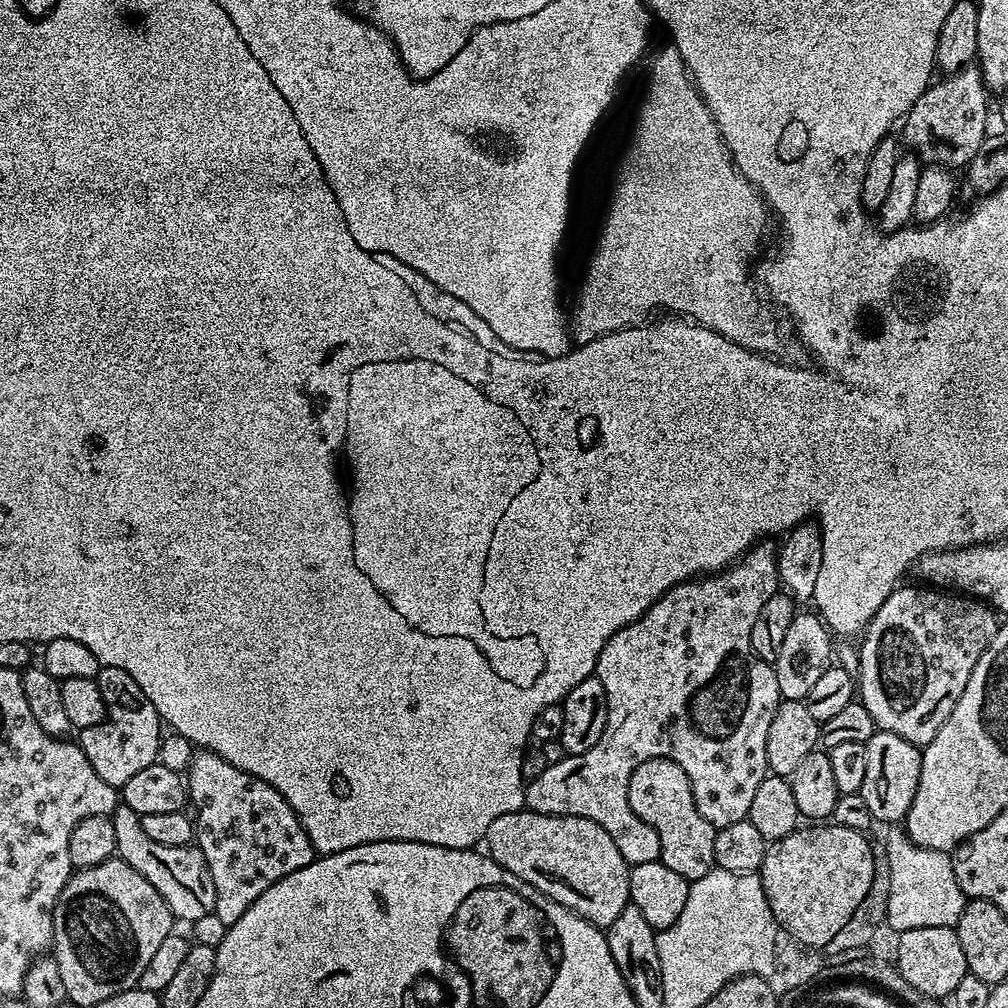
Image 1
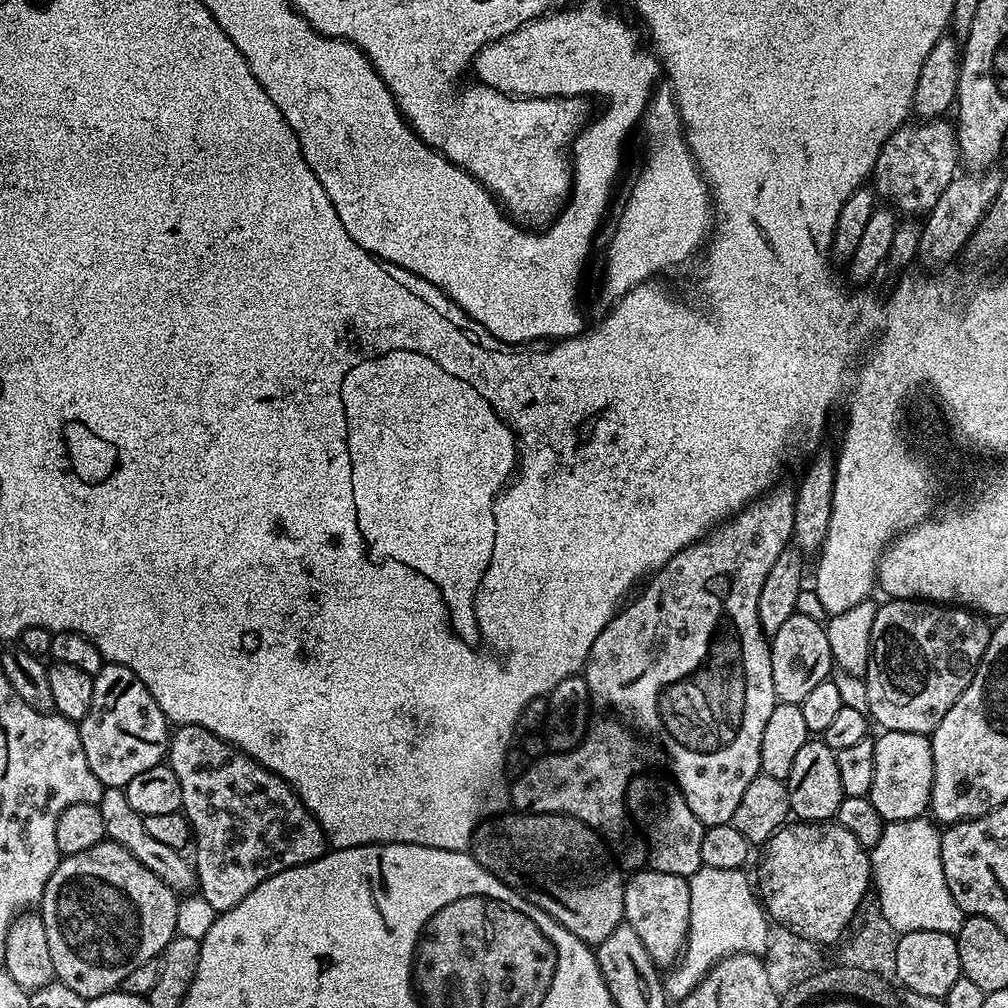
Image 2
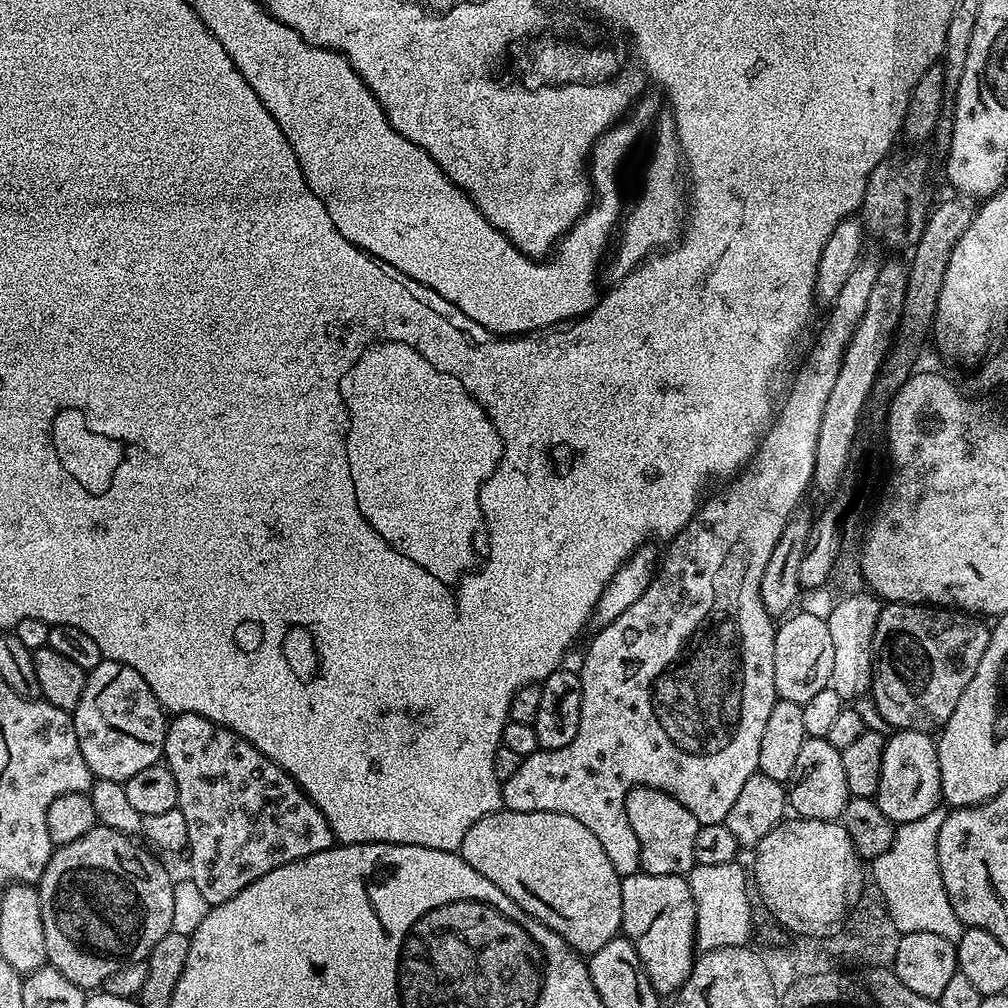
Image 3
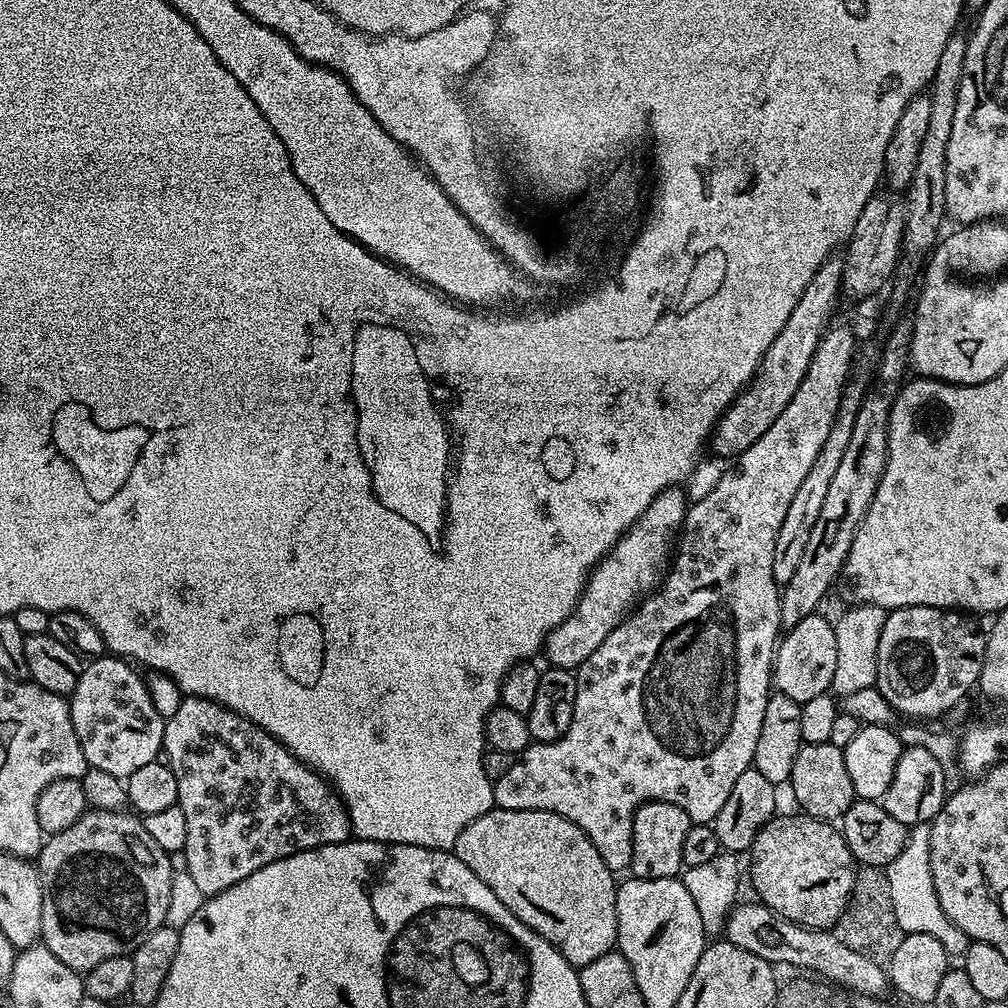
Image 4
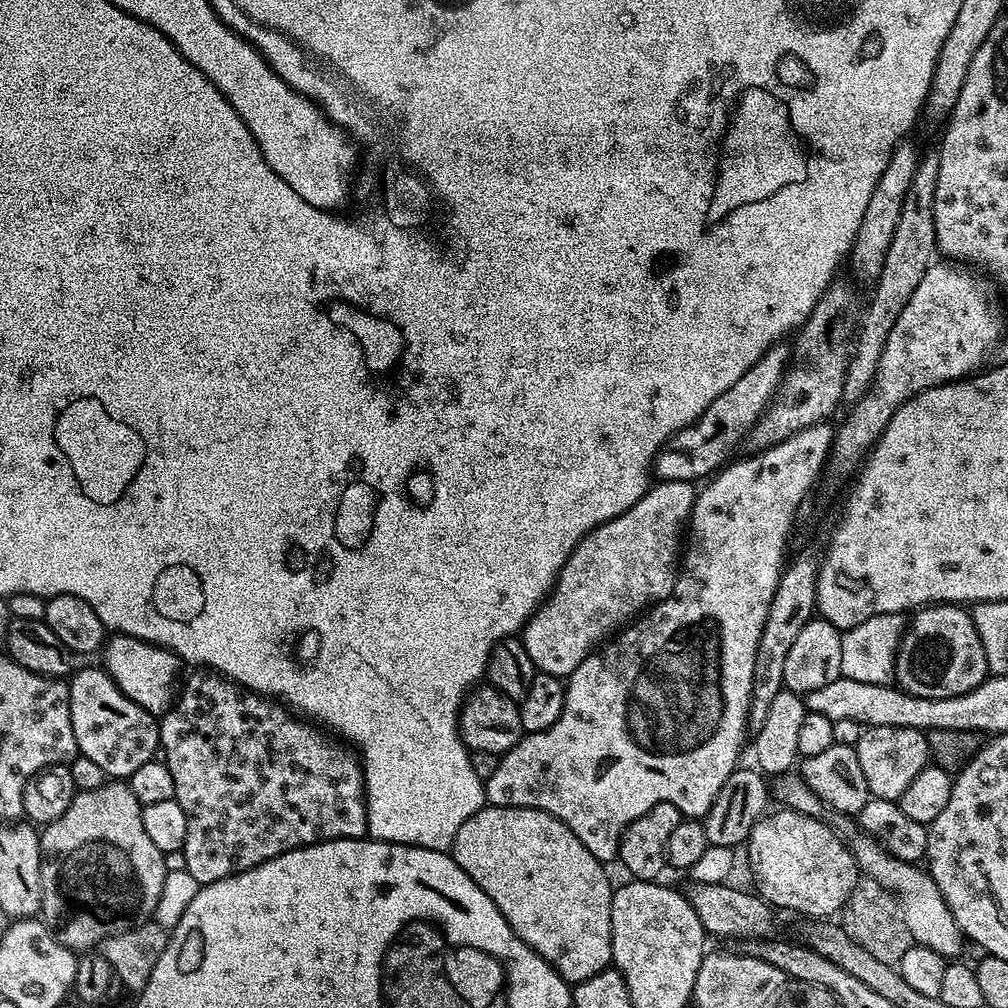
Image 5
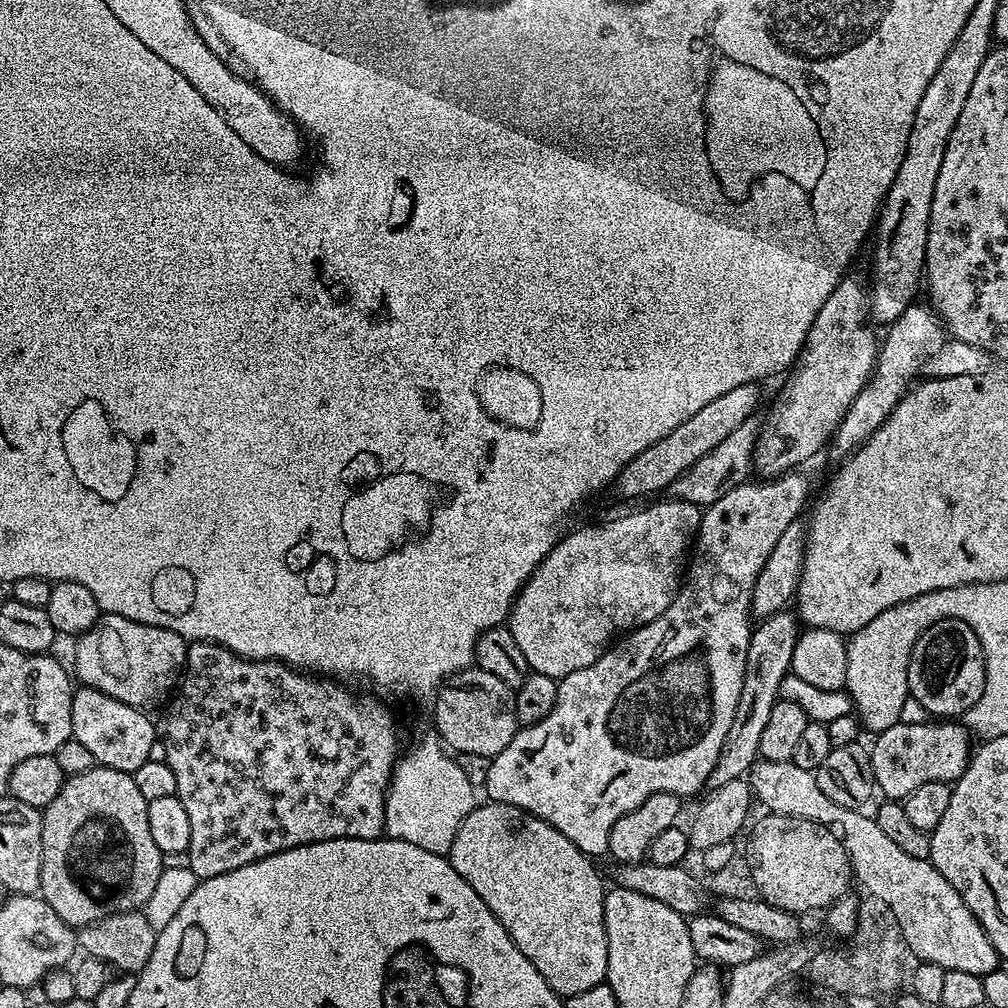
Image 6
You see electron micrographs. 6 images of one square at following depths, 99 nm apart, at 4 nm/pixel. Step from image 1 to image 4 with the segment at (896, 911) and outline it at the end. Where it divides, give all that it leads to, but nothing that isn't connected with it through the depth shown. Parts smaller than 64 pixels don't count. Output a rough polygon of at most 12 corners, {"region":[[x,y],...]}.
{"region":[[915,825],[886,873],[898,926],[934,934],[949,957],[970,941],[938,902],[931,827]]}

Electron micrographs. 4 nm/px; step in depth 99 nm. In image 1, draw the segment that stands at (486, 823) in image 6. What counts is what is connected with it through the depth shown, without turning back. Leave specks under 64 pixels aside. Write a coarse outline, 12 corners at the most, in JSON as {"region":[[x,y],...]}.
{"region":[[590,818],[490,822],[494,862],[606,930],[630,866]]}

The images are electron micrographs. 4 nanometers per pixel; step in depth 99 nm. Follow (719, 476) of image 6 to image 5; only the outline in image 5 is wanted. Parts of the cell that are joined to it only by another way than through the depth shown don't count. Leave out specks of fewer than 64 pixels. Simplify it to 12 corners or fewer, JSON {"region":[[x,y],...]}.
{"region":[[833,279],[795,333],[780,390],[749,453],[841,407],[862,316],[855,283]]}

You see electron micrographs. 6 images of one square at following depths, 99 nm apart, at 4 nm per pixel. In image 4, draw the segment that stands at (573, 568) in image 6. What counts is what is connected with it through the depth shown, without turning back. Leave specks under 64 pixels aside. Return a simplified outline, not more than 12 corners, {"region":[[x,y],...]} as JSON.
{"region":[[667,488],[584,581],[544,639],[579,668],[660,587],[690,507]]}

